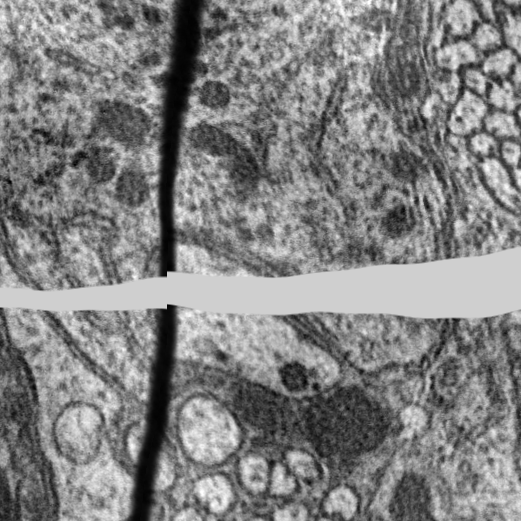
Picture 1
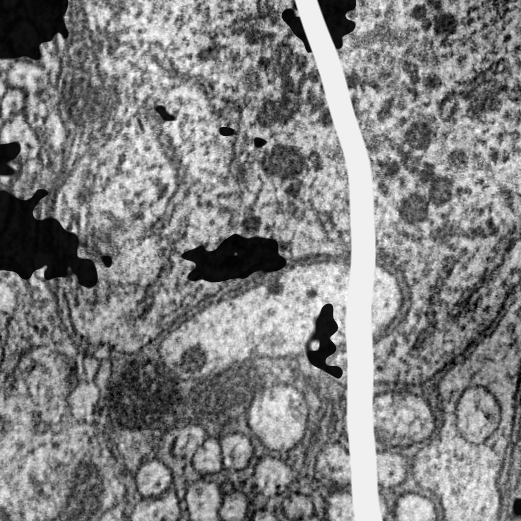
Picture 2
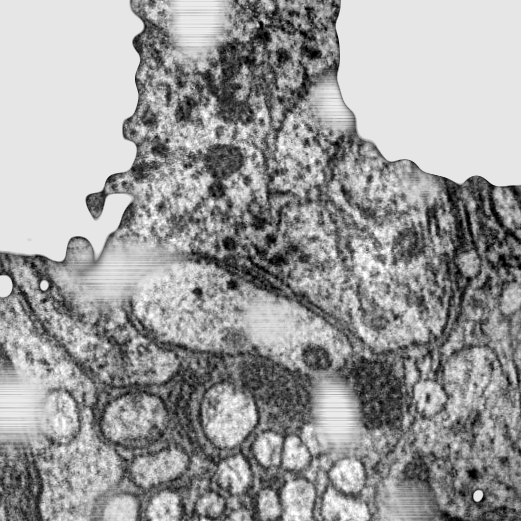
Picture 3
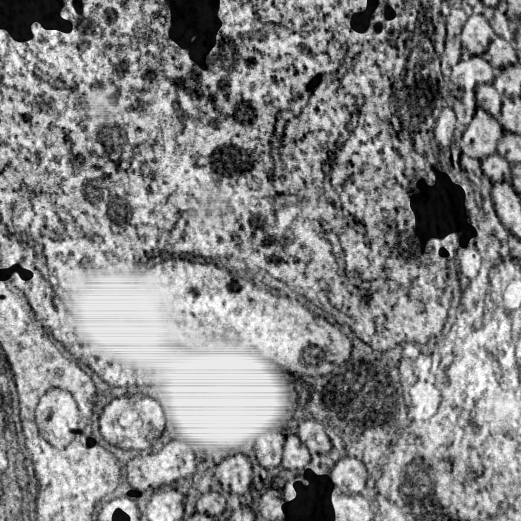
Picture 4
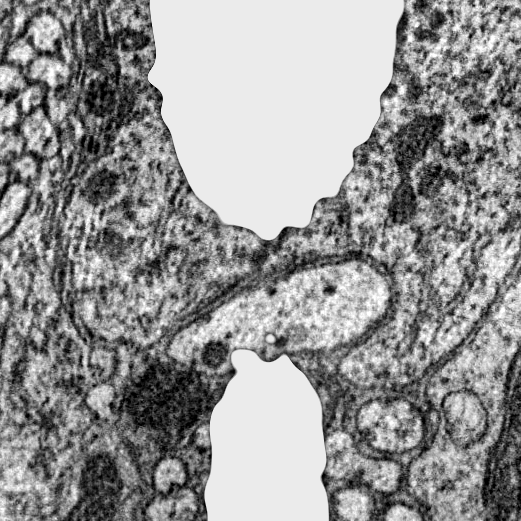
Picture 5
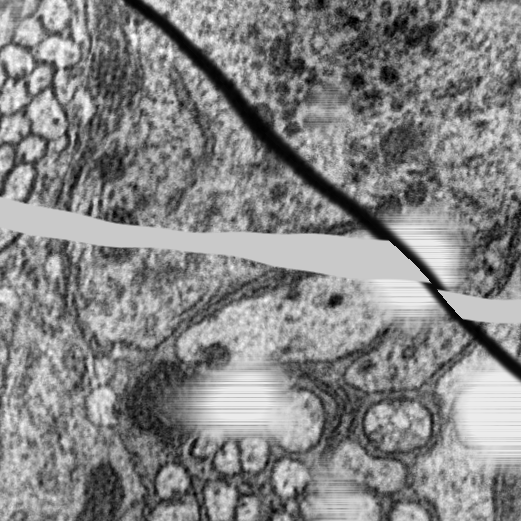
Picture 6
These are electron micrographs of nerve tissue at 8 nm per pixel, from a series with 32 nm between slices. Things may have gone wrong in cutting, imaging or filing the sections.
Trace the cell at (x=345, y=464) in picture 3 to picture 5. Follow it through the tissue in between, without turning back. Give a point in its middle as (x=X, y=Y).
(x=168, y=474)

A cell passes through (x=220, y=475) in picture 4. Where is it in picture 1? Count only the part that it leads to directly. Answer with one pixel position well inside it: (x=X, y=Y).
(x=215, y=493)

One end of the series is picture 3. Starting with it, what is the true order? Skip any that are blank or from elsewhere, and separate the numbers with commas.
3, 2, 4, 6, 1, 5

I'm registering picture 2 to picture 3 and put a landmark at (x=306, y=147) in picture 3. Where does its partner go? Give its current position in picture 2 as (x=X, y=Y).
(x=204, y=149)

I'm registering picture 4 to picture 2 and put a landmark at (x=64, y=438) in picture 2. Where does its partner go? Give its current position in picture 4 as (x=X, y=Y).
(x=442, y=435)

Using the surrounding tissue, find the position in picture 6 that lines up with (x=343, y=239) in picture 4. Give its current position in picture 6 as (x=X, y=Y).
(x=191, y=216)

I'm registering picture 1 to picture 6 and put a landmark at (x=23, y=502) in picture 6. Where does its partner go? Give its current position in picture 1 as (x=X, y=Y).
(x=491, y=505)

